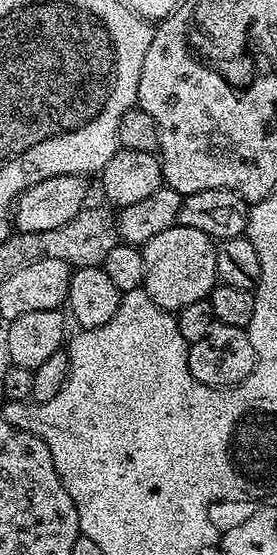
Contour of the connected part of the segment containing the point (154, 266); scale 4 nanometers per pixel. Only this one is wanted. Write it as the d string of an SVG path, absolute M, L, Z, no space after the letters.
M180 225L163 229L163 233L151 237L151 241L141 247L145 270L143 290L155 305L170 313L182 311L194 301L208 299L219 282L215 269L216 252L215 240L207 233L199 233L199 229Z

